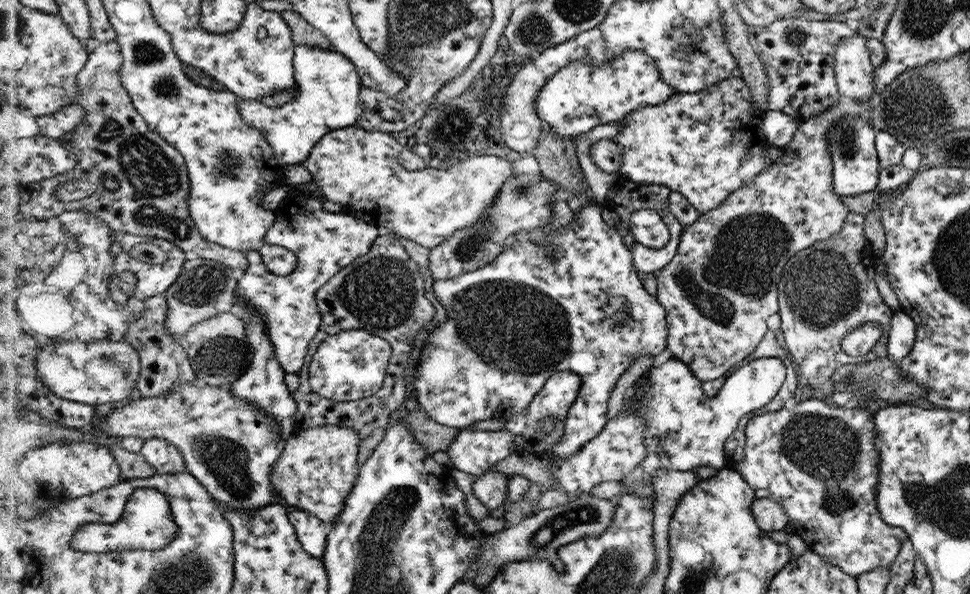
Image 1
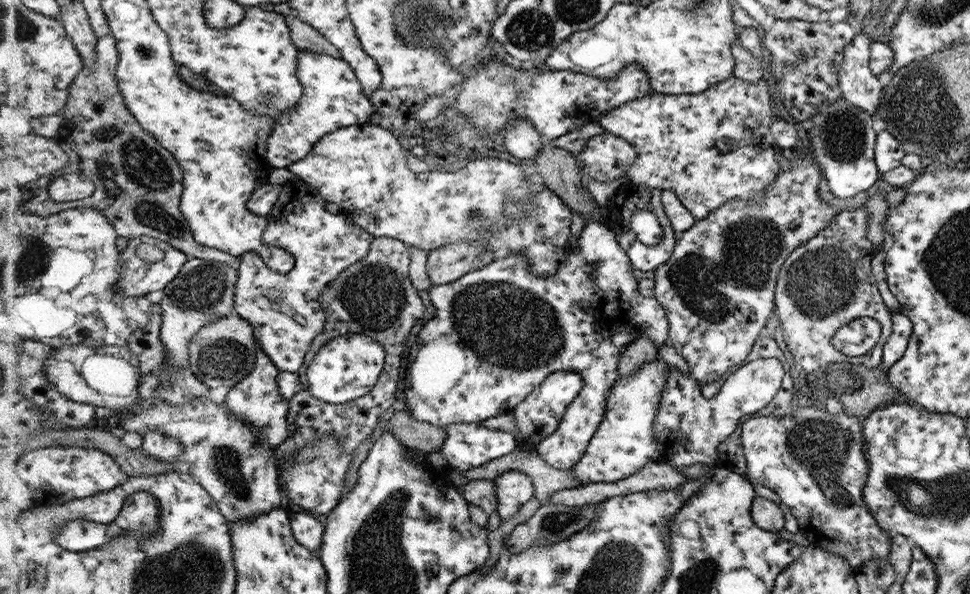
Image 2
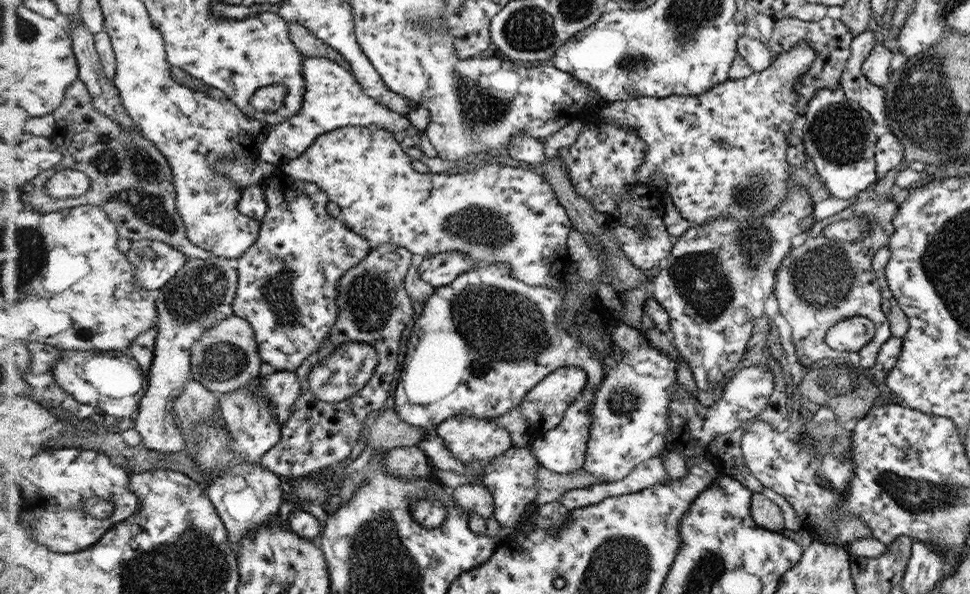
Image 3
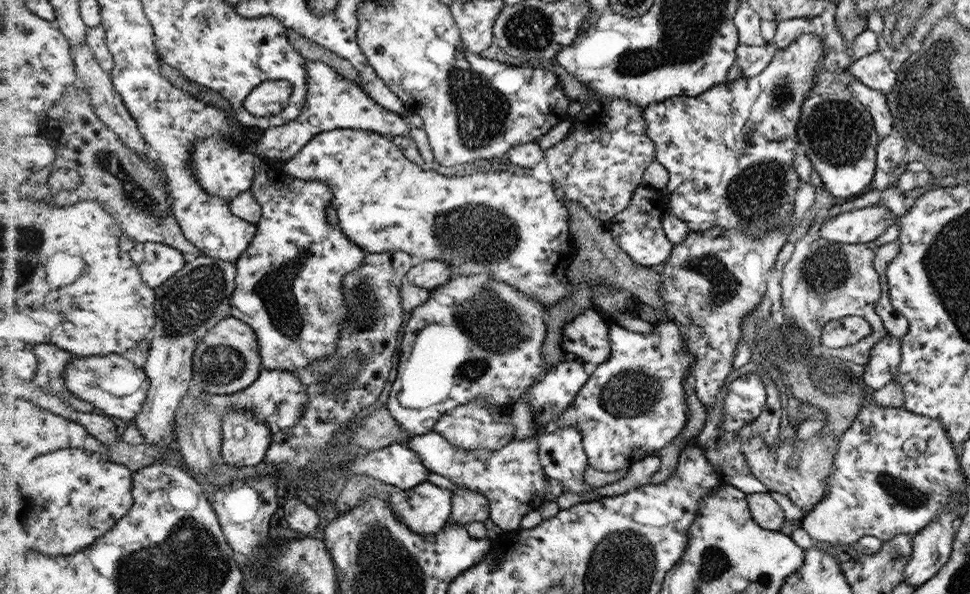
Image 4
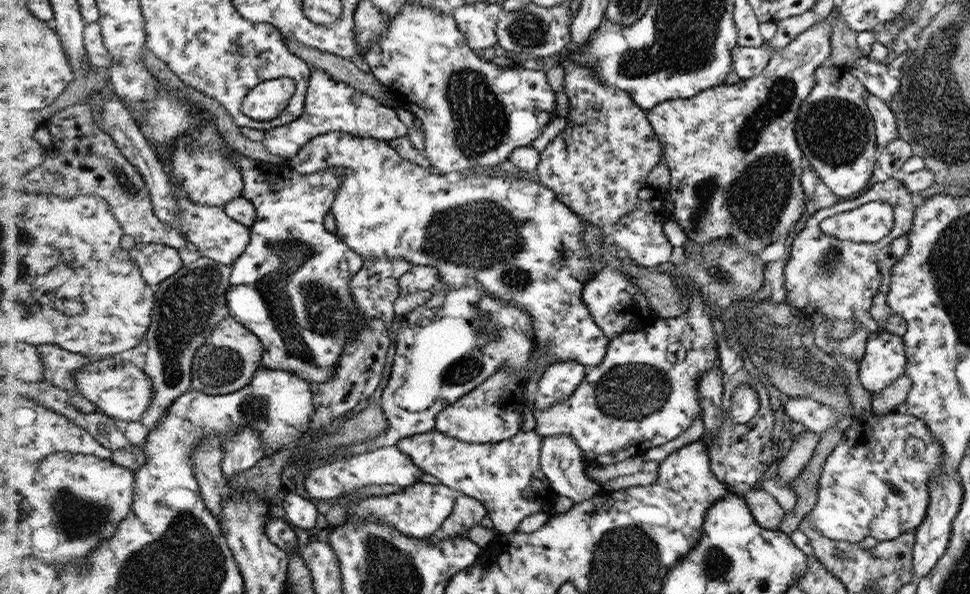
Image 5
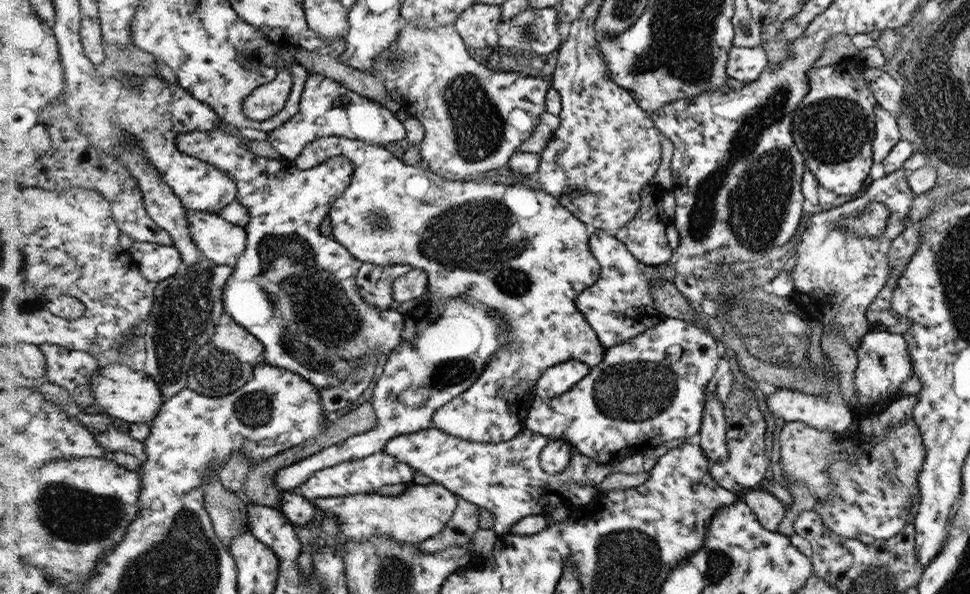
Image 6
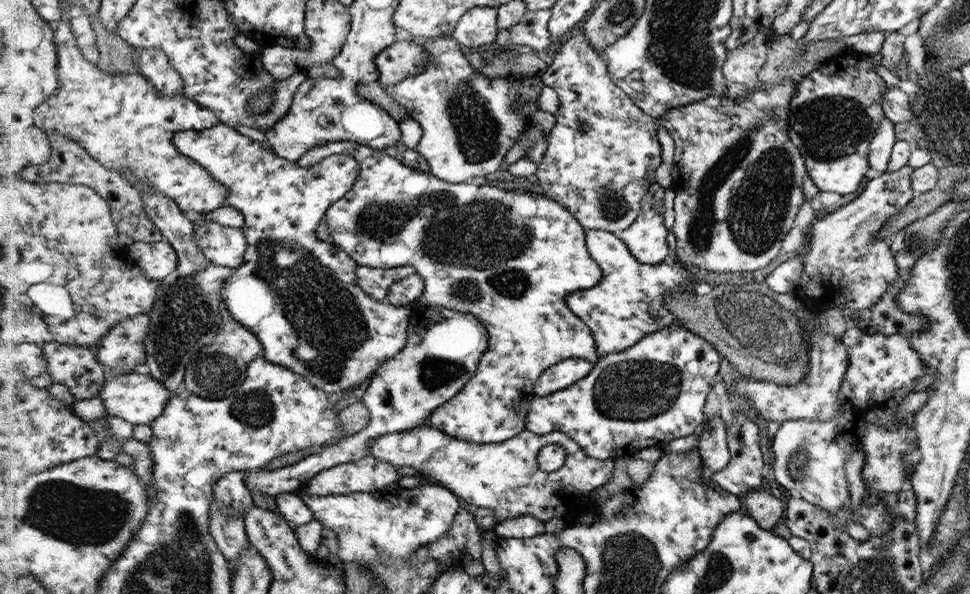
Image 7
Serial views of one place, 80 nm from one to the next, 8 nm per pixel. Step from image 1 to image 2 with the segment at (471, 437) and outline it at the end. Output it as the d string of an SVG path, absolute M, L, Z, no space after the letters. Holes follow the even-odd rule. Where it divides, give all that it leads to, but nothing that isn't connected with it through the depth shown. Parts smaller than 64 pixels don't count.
M482 423L454 424L446 426L446 439L441 446L440 452L449 462L449 467L457 469L476 469L486 465L495 458L505 457L518 448L518 442L514 435L508 431L488 430Z

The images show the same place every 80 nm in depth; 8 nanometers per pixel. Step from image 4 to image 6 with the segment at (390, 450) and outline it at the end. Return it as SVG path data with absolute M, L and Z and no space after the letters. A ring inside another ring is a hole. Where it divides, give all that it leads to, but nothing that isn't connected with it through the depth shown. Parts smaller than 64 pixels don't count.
M381 450L366 458L341 462L340 464L319 470L308 481L303 482L296 491L309 500L374 493L382 491L388 484L404 483L407 486L412 484L415 471L409 463L400 462L397 458Z

